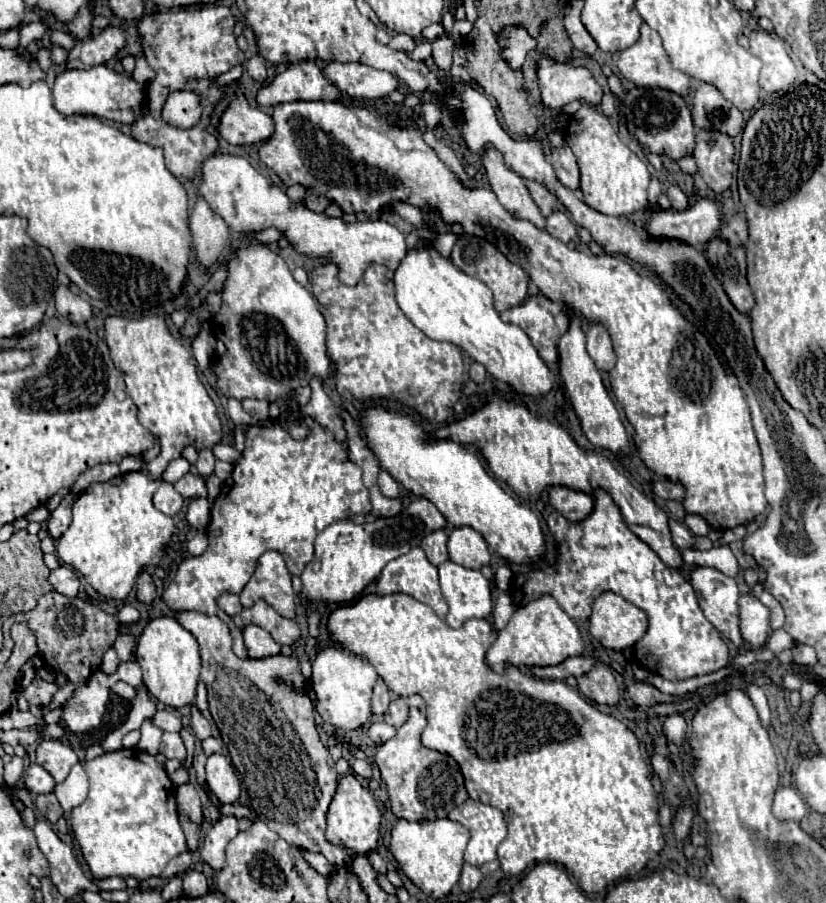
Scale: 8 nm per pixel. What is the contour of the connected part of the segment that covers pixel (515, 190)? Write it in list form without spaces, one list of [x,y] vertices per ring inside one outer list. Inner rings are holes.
[[[487,144],[483,148],[481,160],[487,170],[489,184],[491,184],[493,192],[497,194],[499,202],[513,216],[525,218],[525,220],[533,222],[537,228],[545,228],[545,216],[539,212],[537,204],[531,200],[531,196],[525,188],[525,180],[519,174],[515,174],[511,168],[507,168],[503,154],[497,148],[493,148],[491,144]]]

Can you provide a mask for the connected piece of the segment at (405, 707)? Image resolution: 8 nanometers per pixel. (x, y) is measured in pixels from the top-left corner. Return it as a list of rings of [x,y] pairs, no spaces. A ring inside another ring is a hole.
[[[395,698],[389,706],[389,710],[385,712],[385,722],[399,728],[407,720],[407,714],[409,714],[409,704],[407,702],[409,702],[407,698]]]

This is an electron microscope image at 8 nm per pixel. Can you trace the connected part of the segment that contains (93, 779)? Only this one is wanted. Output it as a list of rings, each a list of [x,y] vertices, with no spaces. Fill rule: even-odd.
[[[121,748],[115,752],[105,752],[103,756],[97,756],[93,760],[83,760],[83,766],[89,776],[89,796],[81,806],[77,806],[71,812],[69,822],[93,876],[95,878],[133,876],[137,880],[161,876],[167,862],[187,850],[185,836],[177,820],[175,786],[165,774],[163,766],[155,760],[155,756],[139,748],[133,750]]]

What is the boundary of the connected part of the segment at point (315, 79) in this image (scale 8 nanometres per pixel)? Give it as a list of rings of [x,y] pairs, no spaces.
[[[305,60],[291,64],[285,72],[277,74],[269,86],[263,86],[257,94],[257,102],[263,106],[295,102],[295,100],[337,100],[339,88],[323,74],[323,68]]]

